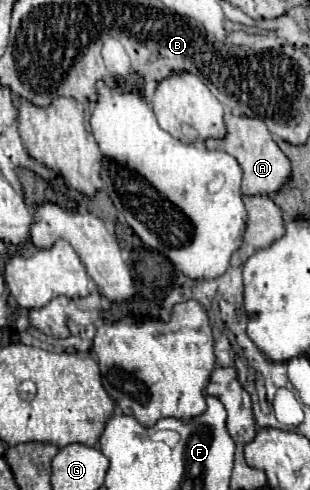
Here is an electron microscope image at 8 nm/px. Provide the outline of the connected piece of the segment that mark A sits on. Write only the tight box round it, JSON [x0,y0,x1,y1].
[206,114,290,196]

